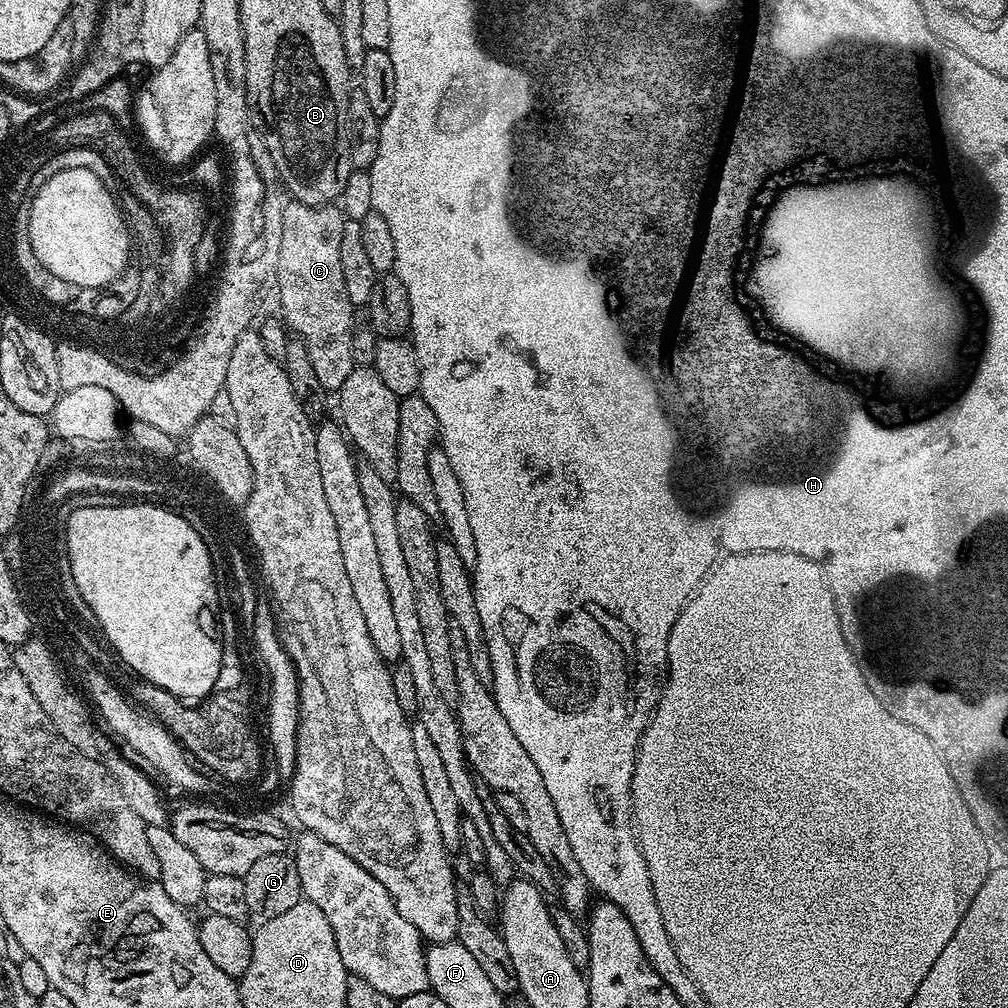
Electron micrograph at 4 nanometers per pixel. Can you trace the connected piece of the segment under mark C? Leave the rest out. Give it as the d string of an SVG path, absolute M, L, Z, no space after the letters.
M289 203L282 218L282 250L278 250L279 315L306 346L310 362L314 362L314 374L318 374L318 382L322 382L326 390L340 389L350 370L357 367L352 345L354 305L346 294L346 278L342 278L345 219L344 212L335 203L315 206Z

